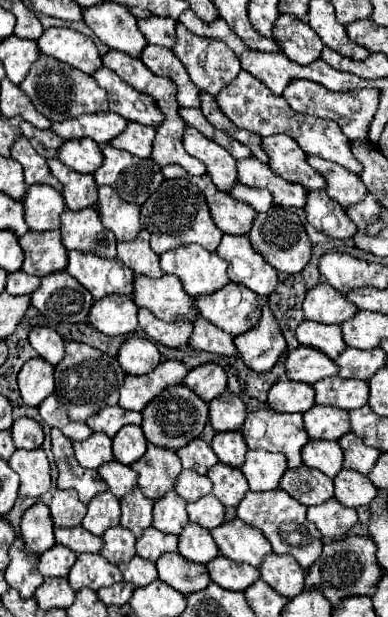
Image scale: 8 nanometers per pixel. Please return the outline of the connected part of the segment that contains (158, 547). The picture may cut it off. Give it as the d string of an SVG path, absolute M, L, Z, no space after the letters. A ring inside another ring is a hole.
M149 527L145 531L145 535L141 535L137 539L137 555L149 561L157 561L161 555L165 553L173 553L177 551L177 535L169 535L163 533L155 527Z

